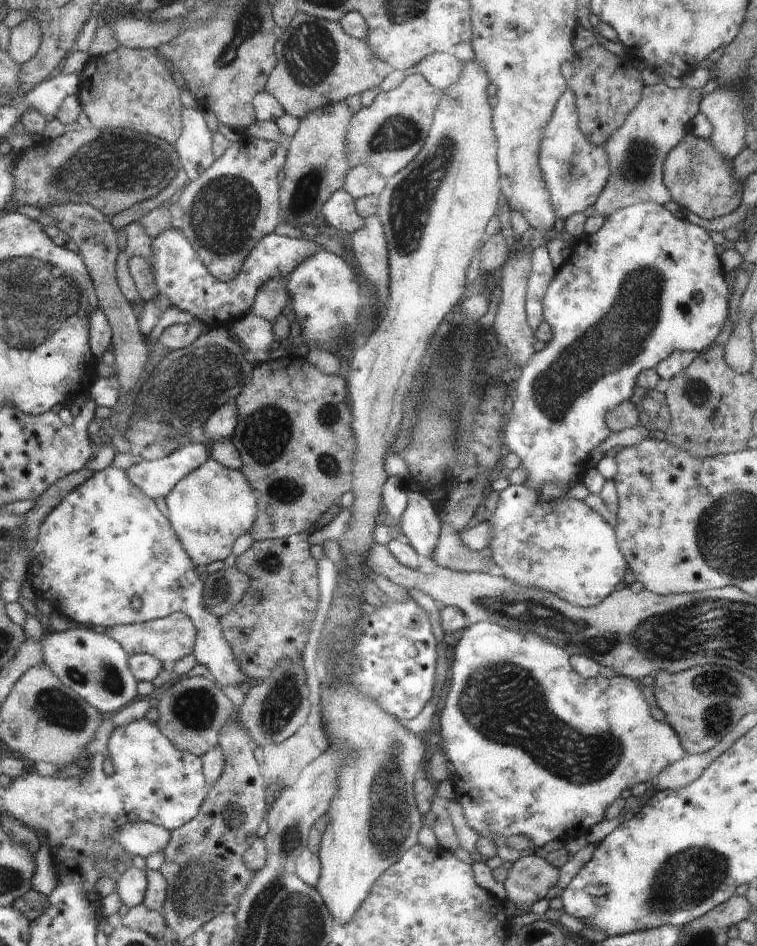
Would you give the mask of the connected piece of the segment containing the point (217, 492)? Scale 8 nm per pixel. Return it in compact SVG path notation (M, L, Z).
M214 457L186 476L166 501L169 519L197 566L226 560L235 552L240 536L255 526L259 515L258 497L248 477Z

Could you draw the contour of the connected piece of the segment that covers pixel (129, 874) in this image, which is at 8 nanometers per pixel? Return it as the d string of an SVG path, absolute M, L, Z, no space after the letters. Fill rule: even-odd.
M133 866L127 870L117 883L117 891L120 892L126 906L136 908L145 902L148 888L148 870Z

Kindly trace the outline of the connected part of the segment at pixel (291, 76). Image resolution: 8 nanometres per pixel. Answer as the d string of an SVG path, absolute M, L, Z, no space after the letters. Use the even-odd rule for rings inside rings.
M300 11L279 34L275 48L278 63L268 79L267 92L278 100L285 113L299 119L316 112L316 108L343 103L351 96L379 87L394 70L371 52L367 41L352 37L339 22Z

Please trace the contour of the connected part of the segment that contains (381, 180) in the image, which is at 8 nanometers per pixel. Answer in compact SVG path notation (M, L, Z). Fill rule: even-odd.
M359 164L347 172L343 189L357 199L370 194L380 194L384 190L386 179L374 168Z

